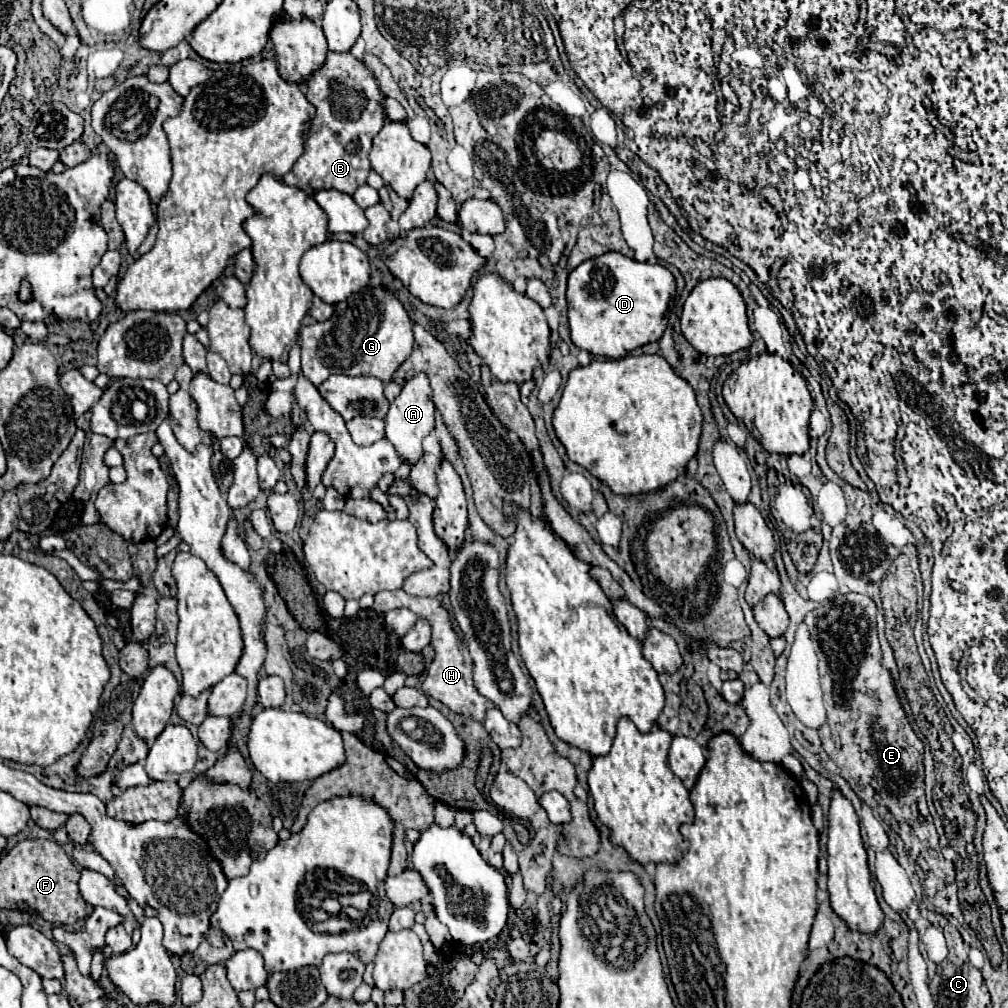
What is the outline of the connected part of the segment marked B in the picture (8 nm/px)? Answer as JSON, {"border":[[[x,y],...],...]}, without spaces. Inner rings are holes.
{"border":[[[328,53],[320,69],[304,81],[304,87],[306,99],[316,107],[316,117],[310,125],[306,151],[292,171],[284,175],[284,183],[302,189],[308,195],[316,195],[322,189],[336,189],[352,195],[366,183],[372,169],[368,153],[372,149],[374,135],[386,121],[386,109],[382,103],[384,95],[380,93],[368,65],[352,53]],[[350,85],[352,91],[356,89],[354,93],[350,93]]]}

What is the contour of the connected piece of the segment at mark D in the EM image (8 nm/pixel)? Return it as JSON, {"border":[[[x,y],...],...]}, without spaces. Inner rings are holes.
{"border":[[[616,251],[584,261],[568,275],[572,343],[590,355],[618,359],[636,347],[658,341],[666,329],[664,315],[674,291],[676,281],[662,265],[638,263]]]}

